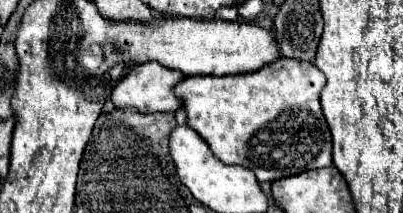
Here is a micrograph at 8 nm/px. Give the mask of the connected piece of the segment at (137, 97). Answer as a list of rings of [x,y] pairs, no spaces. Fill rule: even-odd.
[[[156,61],[136,65],[112,91],[112,103],[116,109],[136,109],[140,113],[166,113],[166,111],[176,111],[180,107],[180,101],[172,93],[172,85],[176,85],[184,75],[172,69],[166,69],[158,65]]]

